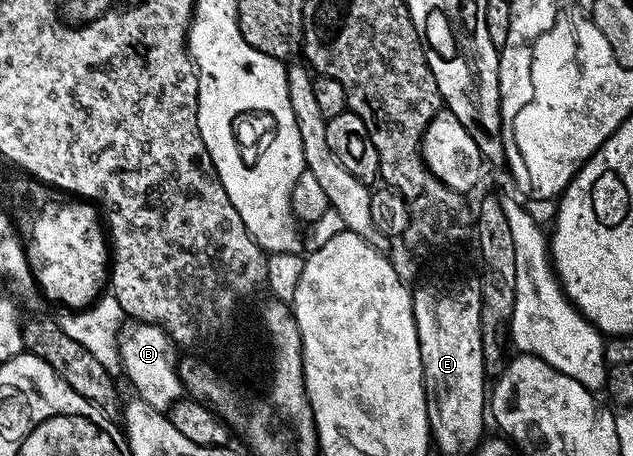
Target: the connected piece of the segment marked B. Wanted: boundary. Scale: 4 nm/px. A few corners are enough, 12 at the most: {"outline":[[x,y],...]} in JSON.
{"outline":[[160,325],[120,334],[120,368],[138,398],[182,400],[175,342]]}

